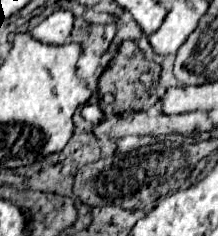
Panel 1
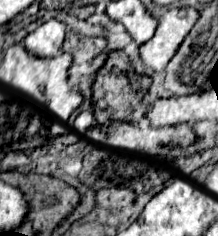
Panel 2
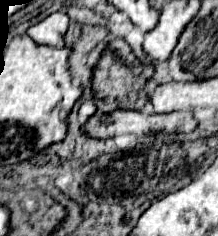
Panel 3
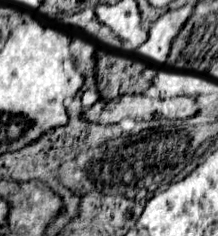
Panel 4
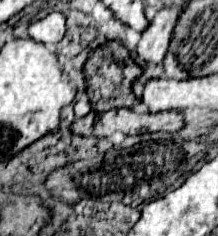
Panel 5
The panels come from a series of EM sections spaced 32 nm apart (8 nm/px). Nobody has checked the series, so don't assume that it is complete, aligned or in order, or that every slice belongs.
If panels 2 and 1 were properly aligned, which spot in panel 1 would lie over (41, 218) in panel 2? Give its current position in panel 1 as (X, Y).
(32, 234)

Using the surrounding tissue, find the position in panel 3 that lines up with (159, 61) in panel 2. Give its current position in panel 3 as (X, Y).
(165, 49)

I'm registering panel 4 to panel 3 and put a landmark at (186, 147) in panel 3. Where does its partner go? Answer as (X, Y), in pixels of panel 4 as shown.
(192, 134)

